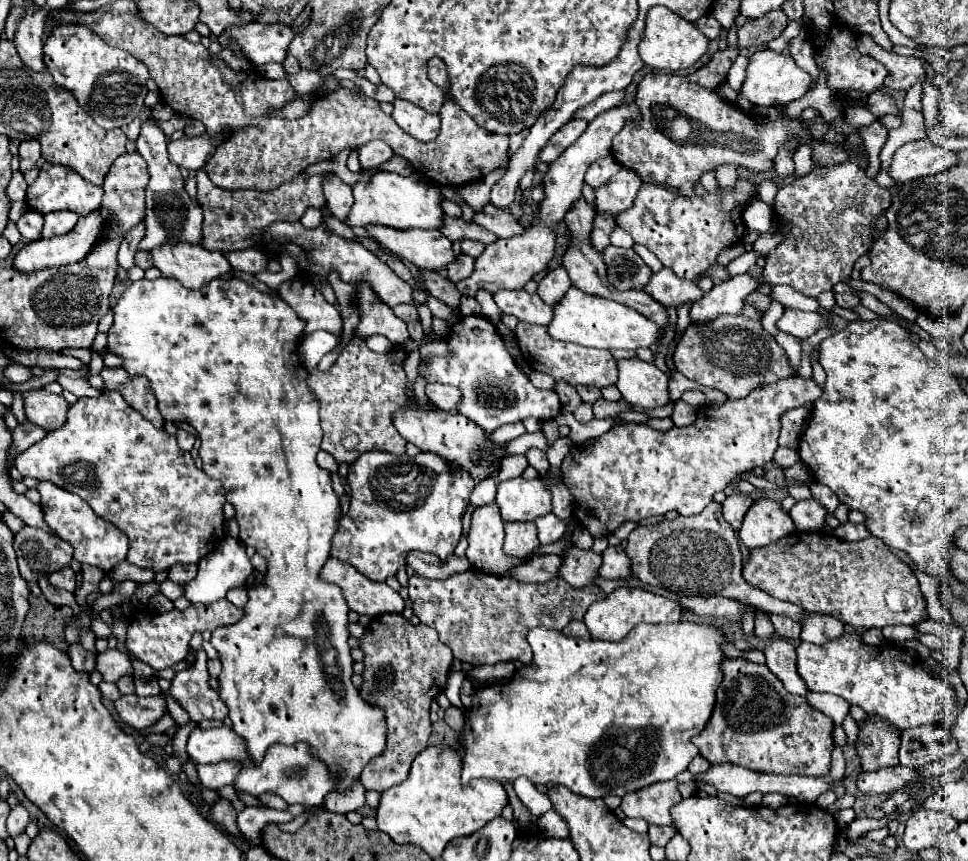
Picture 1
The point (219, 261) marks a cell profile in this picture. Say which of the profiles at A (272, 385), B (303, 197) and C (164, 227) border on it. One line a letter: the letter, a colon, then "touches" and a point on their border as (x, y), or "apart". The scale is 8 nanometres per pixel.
A: touches (185, 286)
B: touches (211, 250)
C: touches (174, 245)

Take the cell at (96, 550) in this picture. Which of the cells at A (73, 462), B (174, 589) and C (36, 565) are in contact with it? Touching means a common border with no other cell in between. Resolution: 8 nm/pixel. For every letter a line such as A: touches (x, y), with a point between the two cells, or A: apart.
A: touches (92, 509)
B: apart
C: touches (64, 540)

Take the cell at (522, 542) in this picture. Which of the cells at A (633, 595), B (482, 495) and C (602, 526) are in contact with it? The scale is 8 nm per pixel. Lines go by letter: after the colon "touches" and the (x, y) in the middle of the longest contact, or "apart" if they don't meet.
A: apart
B: apart
C: apart

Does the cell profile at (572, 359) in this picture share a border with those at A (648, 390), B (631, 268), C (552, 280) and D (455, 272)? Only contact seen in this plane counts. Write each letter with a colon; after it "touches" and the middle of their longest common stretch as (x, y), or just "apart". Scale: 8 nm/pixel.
A: touches (617, 372)
B: apart
C: apart
D: apart

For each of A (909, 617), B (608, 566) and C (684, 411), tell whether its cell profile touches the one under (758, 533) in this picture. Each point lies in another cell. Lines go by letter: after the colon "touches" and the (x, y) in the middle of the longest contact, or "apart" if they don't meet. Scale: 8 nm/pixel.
A: touches (773, 541)
B: apart
C: apart

